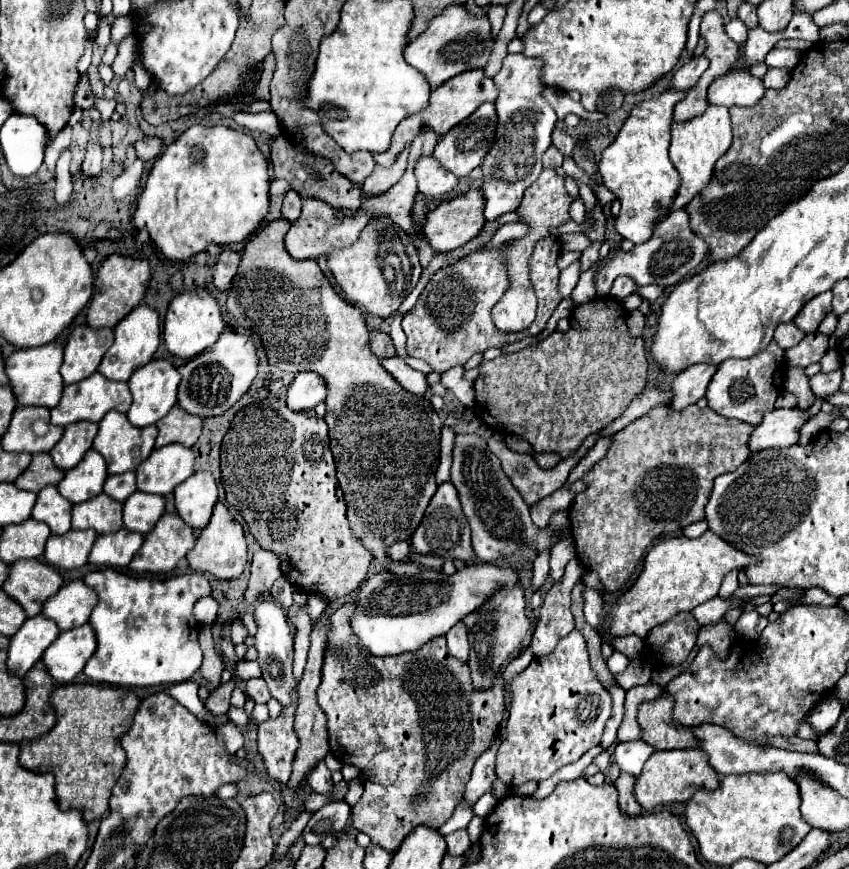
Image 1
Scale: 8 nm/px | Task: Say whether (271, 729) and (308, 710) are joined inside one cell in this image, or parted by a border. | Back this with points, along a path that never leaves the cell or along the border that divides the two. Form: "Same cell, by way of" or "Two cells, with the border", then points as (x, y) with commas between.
Two cells, with the border (287, 784), (293, 770), (296, 752), (300, 747), (300, 739), (294, 730), (296, 710), (299, 706), (299, 694), (296, 684)

